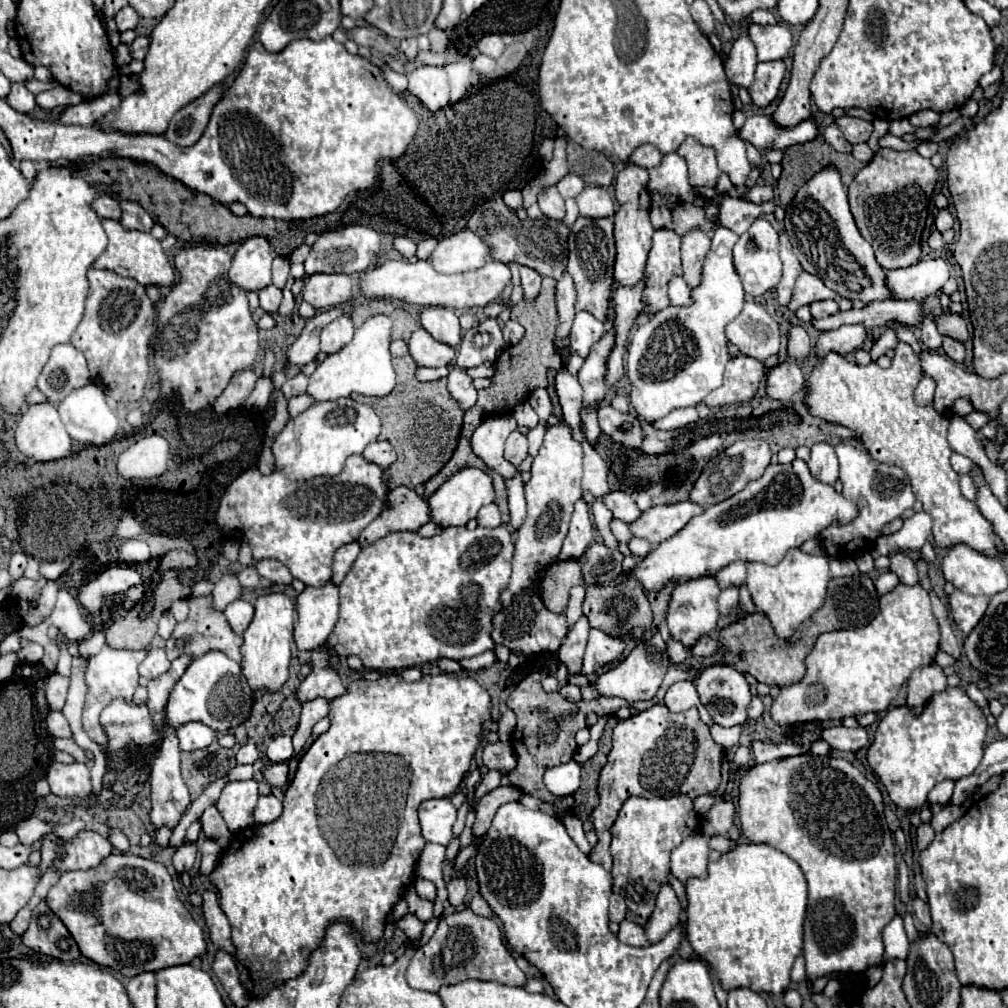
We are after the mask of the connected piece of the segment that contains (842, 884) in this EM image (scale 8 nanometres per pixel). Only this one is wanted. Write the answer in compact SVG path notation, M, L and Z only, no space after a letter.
M794 756L786 760L772 760L766 764L756 764L746 774L740 776L740 822L742 832L752 844L770 844L772 848L784 852L790 856L804 872L808 882L808 910L806 910L806 922L804 922L804 960L806 960L806 980L814 982L820 976L830 976L834 972L840 972L840 982L846 986L842 996L850 1002L858 1002L860 988L856 988L854 976L860 976L872 966L880 966L884 960L884 944L882 944L882 928L892 920L896 914L894 908L894 884L896 884L896 860L894 860L894 842L892 832L888 830L886 818L884 818L884 802L882 794L876 784L872 784L858 768L854 768L848 760L832 758L832 756Z

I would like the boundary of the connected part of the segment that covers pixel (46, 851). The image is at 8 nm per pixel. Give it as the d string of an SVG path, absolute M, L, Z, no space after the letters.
M50 833L46 835L41 849L41 863L40 863L40 874L46 872L48 865L50 865L56 856L56 835Z

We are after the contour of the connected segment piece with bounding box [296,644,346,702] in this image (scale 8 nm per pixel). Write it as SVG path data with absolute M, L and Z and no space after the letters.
M322 644L312 652L312 672L304 678L296 692L302 702L312 700L314 696L326 696L332 700L346 692L338 672L332 668L328 658L328 644Z

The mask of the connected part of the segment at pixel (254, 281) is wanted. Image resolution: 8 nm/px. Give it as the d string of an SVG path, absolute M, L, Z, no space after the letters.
M254 236L240 244L232 258L230 280L242 290L262 290L270 284L270 266L274 250L266 238Z

